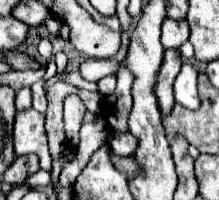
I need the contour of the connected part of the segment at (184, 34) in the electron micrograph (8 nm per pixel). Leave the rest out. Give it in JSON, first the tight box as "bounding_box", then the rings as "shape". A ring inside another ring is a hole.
{"bounding_box":[161,18,189,48],"shape":[[[167,18],[163,22],[163,34],[161,34],[161,44],[165,48],[179,48],[183,42],[189,38],[189,24],[187,20],[171,20]]]}

